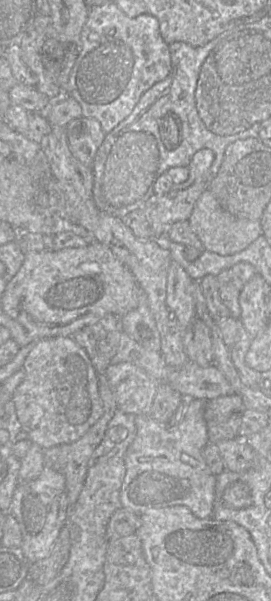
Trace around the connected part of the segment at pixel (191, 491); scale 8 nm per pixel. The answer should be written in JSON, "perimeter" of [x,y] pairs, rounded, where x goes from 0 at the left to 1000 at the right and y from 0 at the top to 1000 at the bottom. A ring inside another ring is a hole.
{"perimeter":[[[701,664],[675,699],[638,714],[590,707],[557,692],[502,692],[502,725],[461,755],[465,792],[443,822],[454,845],[524,857],[550,847],[675,840],[738,864],[782,862],[797,792],[775,785],[745,755],[753,744],[771,737],[753,672],[749,666]]]}

